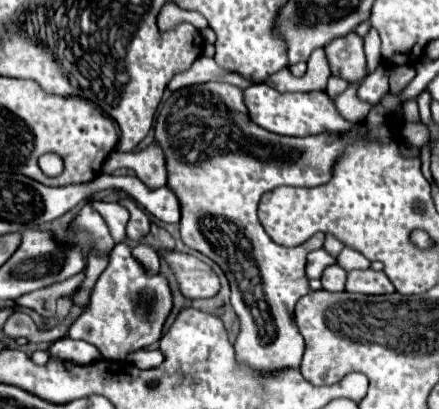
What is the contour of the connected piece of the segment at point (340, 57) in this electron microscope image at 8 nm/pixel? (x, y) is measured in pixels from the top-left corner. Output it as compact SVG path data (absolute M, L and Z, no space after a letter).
M356 32L334 38L326 44L326 56L334 76L342 76L348 82L360 82L366 76L366 58L362 38Z

